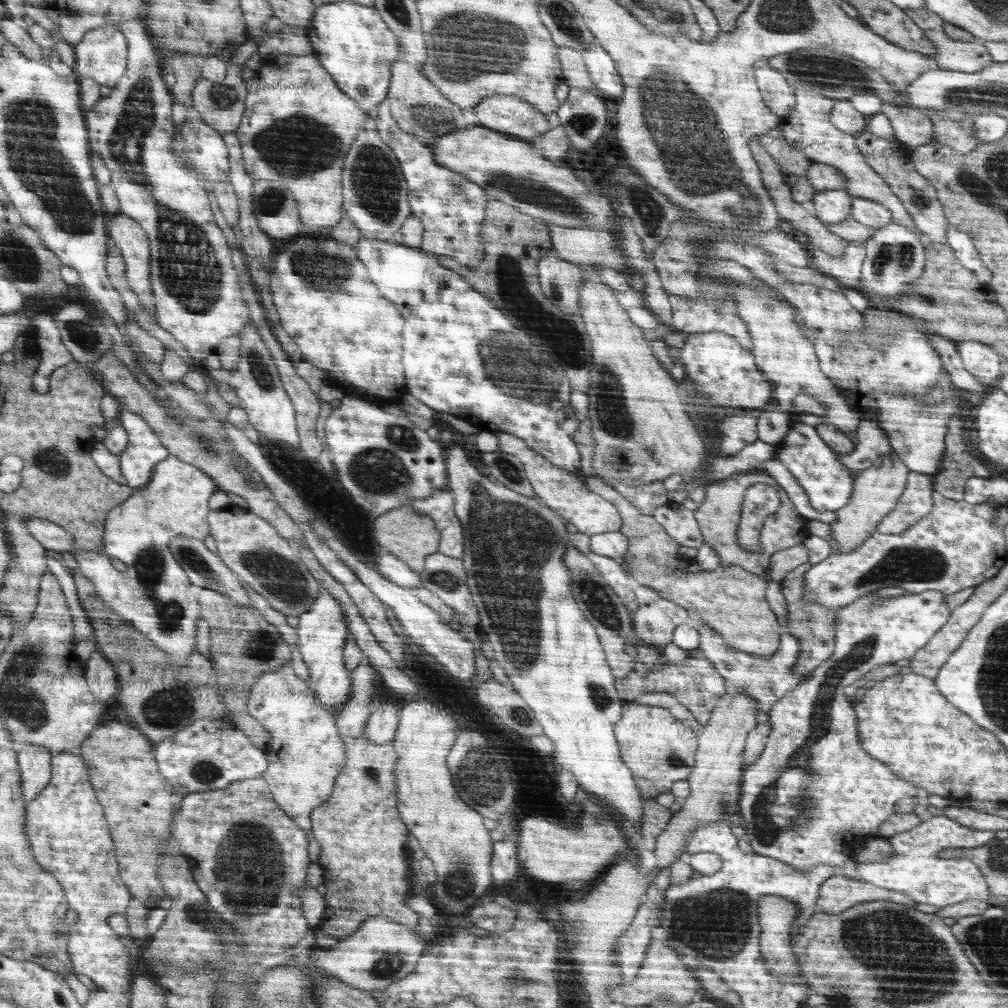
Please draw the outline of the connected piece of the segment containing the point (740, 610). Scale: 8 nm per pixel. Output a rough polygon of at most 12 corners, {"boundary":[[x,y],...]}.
{"boundary":[[603,478],[630,539],[635,585],[682,606],[728,646],[779,651],[766,582],[737,564],[707,570]]}

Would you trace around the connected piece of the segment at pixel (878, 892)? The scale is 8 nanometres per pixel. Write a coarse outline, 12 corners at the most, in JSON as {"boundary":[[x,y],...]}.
{"boundary":[[842,875],[820,886],[815,903],[838,914],[854,905],[889,900],[909,907],[906,894]]}

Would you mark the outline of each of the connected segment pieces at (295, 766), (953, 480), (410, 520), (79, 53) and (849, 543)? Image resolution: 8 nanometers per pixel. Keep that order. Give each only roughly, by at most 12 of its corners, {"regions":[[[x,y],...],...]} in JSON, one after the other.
{"regions":[[[291,663],[247,707],[272,736],[261,775],[321,849],[311,814],[347,761],[338,723]],[[952,418],[938,494],[960,501],[971,476],[992,469],[972,458],[964,424]],[[406,506],[377,516],[380,546],[417,573],[442,540]],[[118,25],[95,28],[74,47],[78,78],[114,88],[128,70]],[[895,454],[856,474],[830,524],[847,553],[896,506],[908,468]]]}

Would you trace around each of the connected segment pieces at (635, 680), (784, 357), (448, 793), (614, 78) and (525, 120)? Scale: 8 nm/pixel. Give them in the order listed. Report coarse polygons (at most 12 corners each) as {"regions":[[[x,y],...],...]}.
{"regions":[[[699,648],[615,687],[625,703],[669,692],[701,724],[727,693]],[[736,290],[756,366],[787,408],[800,395],[854,435],[864,416],[820,372],[786,302]],[[425,699],[392,740],[400,815],[457,916],[493,884],[483,817],[446,757],[459,731]],[[600,44],[581,52],[591,81],[604,97],[619,100],[623,79]],[[517,96],[484,97],[479,126],[531,142],[550,130]]]}

